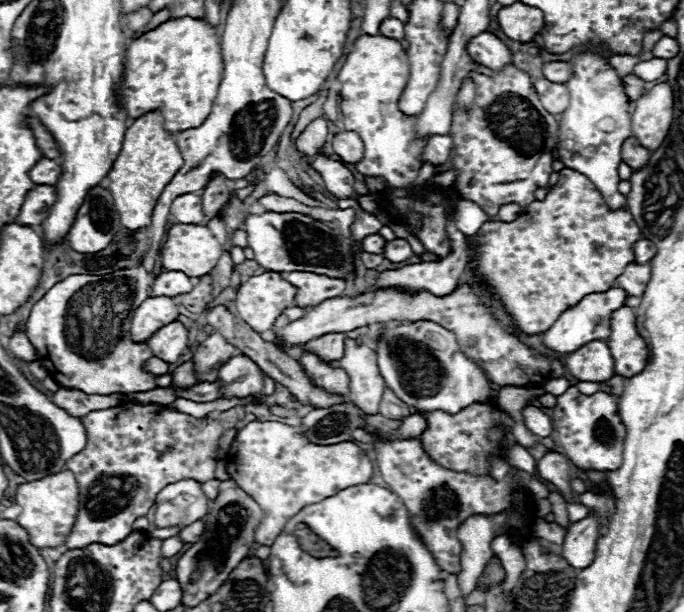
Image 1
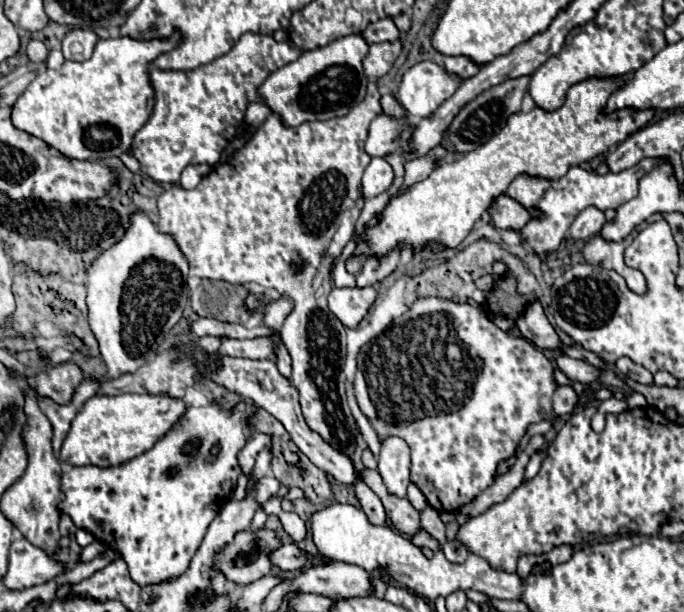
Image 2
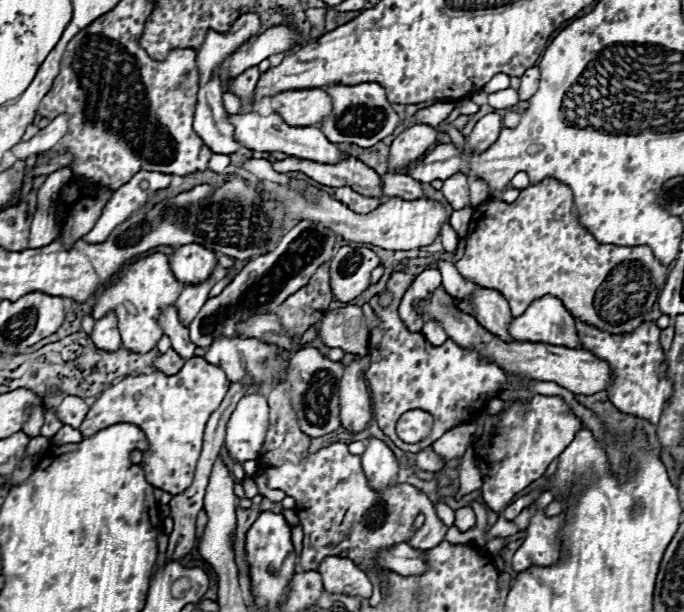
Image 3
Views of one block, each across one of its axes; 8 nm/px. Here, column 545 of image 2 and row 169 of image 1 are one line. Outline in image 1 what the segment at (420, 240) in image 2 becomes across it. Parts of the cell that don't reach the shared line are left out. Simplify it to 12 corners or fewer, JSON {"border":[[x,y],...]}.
{"border":[[158,110],[132,122],[108,172],[128,230],[150,226],[182,156]]}

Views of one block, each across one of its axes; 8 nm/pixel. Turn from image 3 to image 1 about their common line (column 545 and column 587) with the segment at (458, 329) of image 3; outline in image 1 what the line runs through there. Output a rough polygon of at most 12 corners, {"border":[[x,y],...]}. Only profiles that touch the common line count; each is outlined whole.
{"border":[[602,340],[564,360],[580,382],[606,382],[614,358]]}

